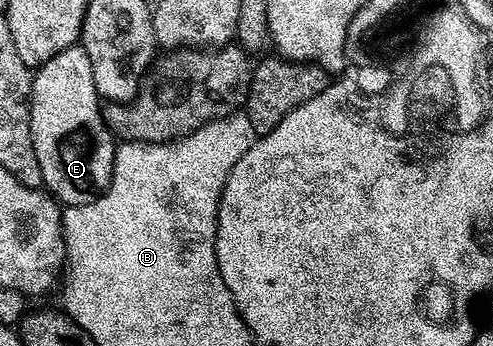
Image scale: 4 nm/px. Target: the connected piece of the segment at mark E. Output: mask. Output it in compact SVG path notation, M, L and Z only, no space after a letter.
M81 44L57 52L31 79L31 139L41 164L43 186L60 203L80 206L106 190L113 176L117 139L107 127L93 84L93 64Z

